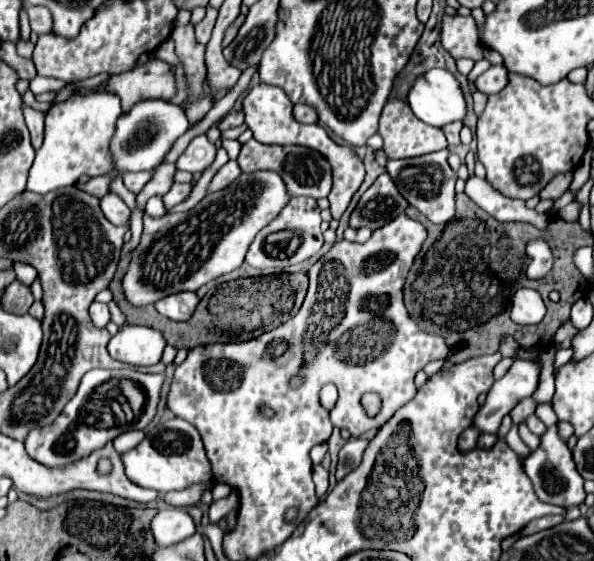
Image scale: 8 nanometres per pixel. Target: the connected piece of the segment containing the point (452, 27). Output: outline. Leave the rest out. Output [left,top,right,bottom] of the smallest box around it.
[442,16,482,60]

